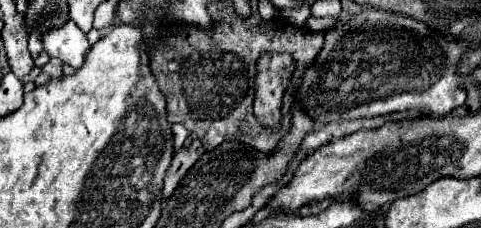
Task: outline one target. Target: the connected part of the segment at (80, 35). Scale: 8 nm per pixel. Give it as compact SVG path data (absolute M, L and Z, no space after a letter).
M73 21L63 25L61 29L51 29L45 35L43 45L49 57L57 57L75 69L83 65L85 53L91 49L85 33Z

